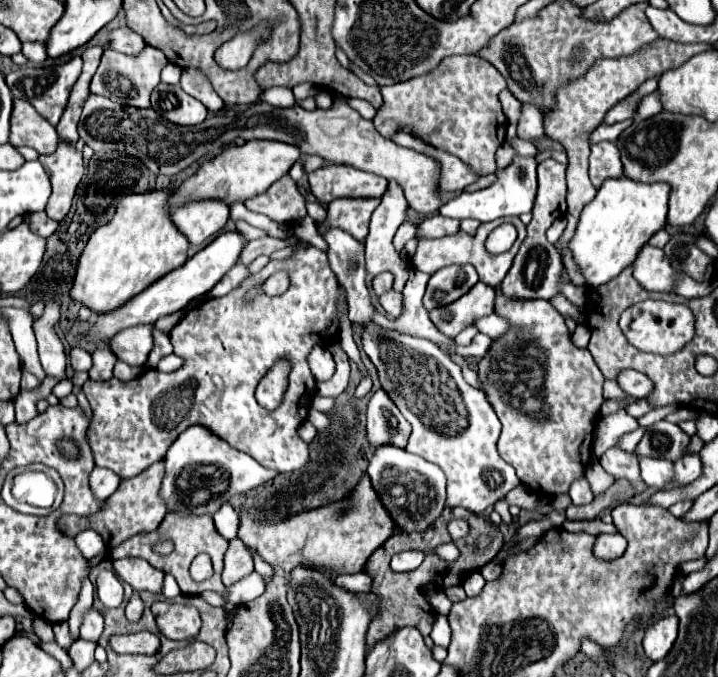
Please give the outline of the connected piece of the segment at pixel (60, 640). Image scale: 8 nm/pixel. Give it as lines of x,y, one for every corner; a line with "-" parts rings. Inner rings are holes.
64,621
64,623
54,623
52,625
54,627
54,639
56,639
56,643
60,645
60,647
70,647
72,645
72,639
70,639
70,631
68,631
68,623

